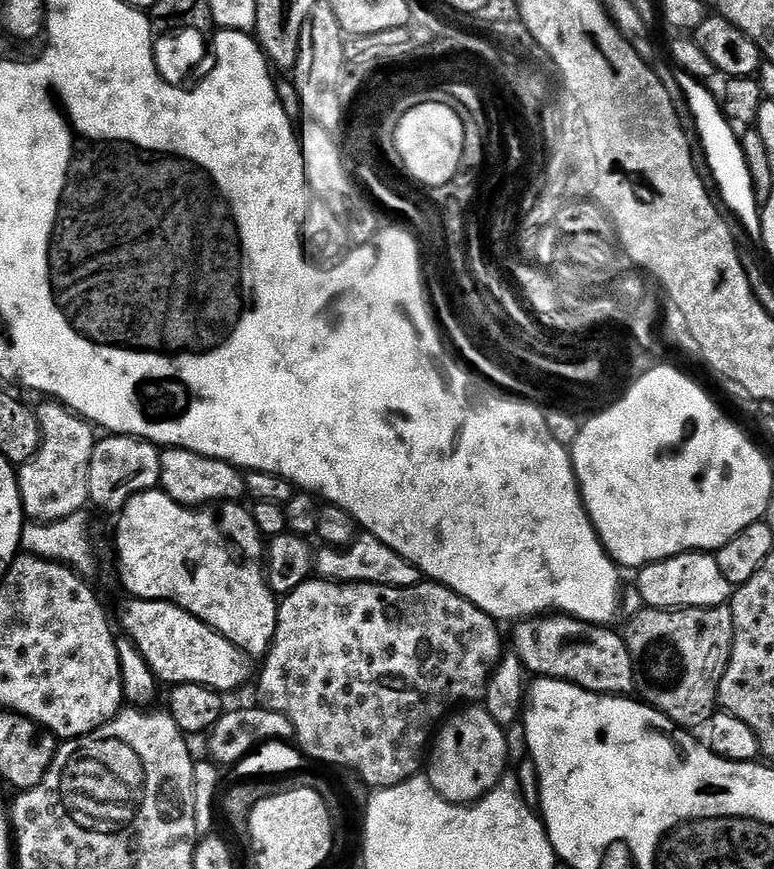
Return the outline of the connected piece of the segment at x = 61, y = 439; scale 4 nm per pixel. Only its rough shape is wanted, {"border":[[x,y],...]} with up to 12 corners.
{"border":[[59,402],[35,413],[40,449],[18,468],[24,515],[81,515],[97,429]]}

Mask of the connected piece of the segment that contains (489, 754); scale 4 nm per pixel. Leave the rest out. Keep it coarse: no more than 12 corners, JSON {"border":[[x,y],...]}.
{"border":[[483,706],[449,715],[426,764],[434,790],[467,806],[499,787],[505,725]]}

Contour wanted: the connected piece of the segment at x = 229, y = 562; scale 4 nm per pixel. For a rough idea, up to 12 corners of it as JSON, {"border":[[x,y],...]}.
{"border":[[163,490],[119,513],[129,597],[201,620],[254,598],[266,540],[240,502]]}

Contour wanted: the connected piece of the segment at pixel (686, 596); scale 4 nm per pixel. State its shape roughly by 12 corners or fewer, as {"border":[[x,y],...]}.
{"border":[[712,554],[639,573],[658,612],[720,610],[734,586]]}

